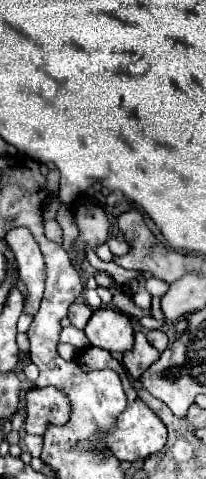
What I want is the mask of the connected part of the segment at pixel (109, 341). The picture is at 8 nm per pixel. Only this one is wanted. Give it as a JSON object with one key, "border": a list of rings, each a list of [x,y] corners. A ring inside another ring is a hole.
{"border":[[[95,310],[85,326],[85,334],[93,346],[105,348],[111,354],[123,354],[133,348],[131,318],[119,310]]]}

